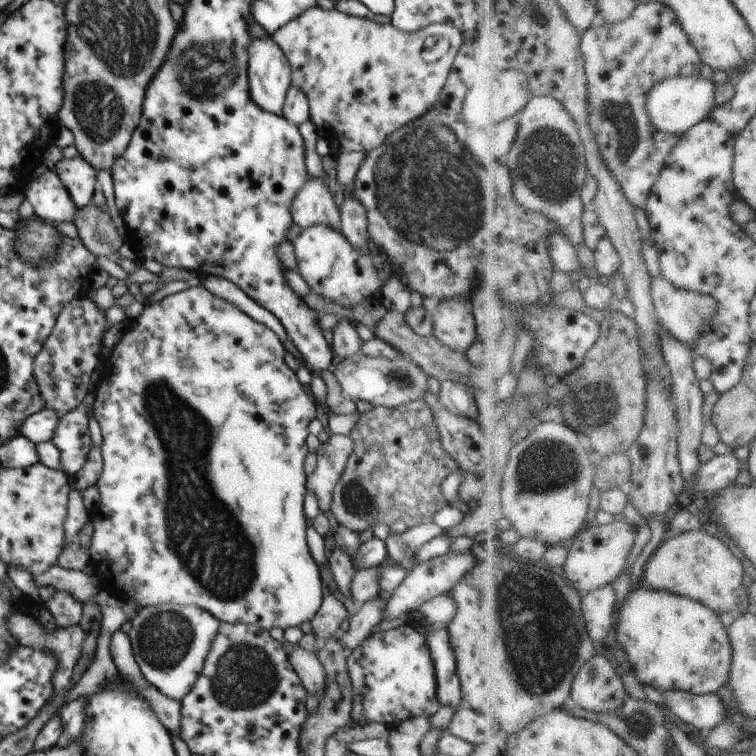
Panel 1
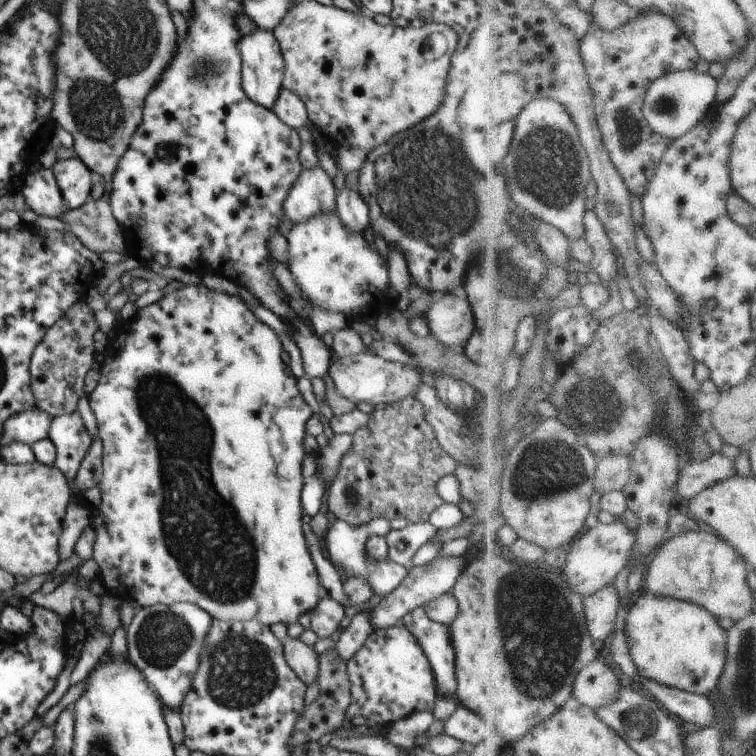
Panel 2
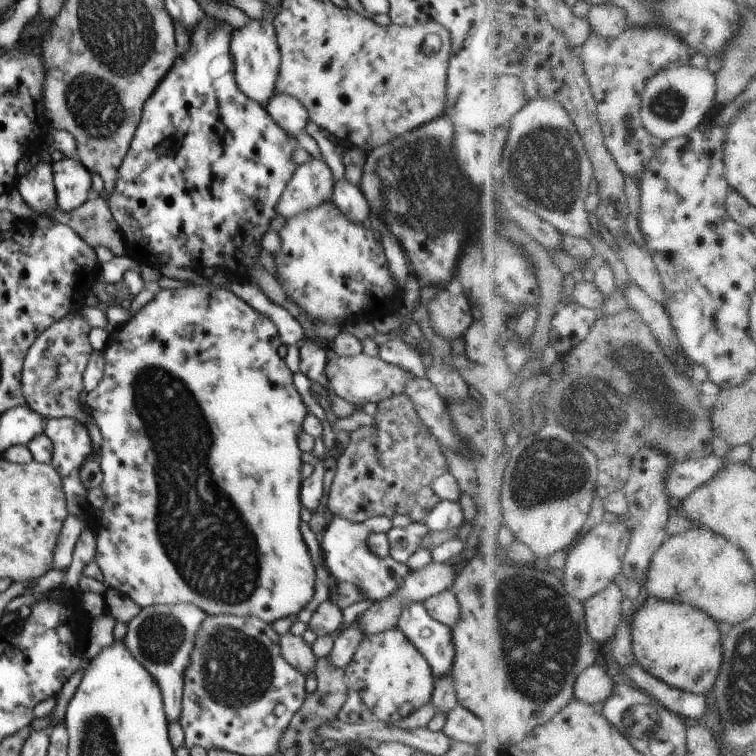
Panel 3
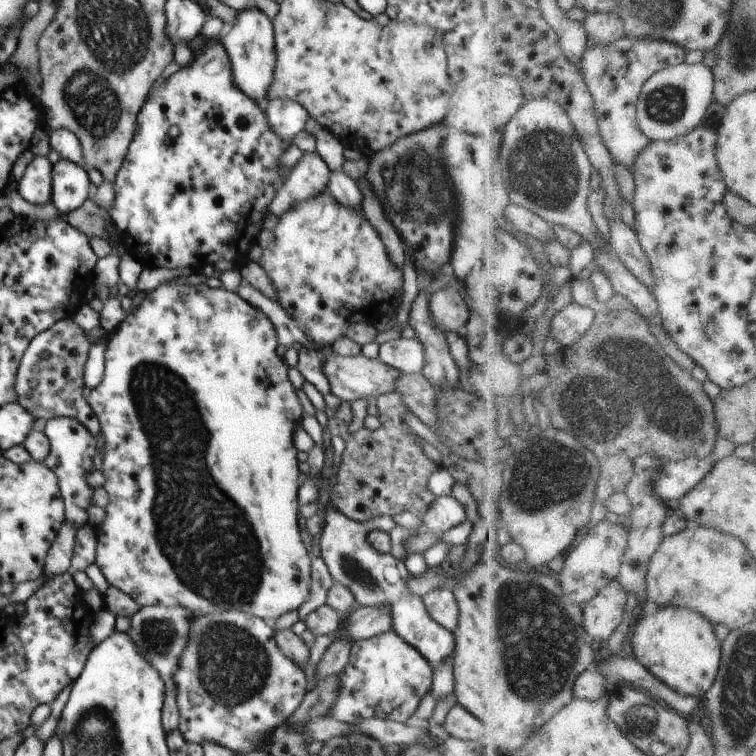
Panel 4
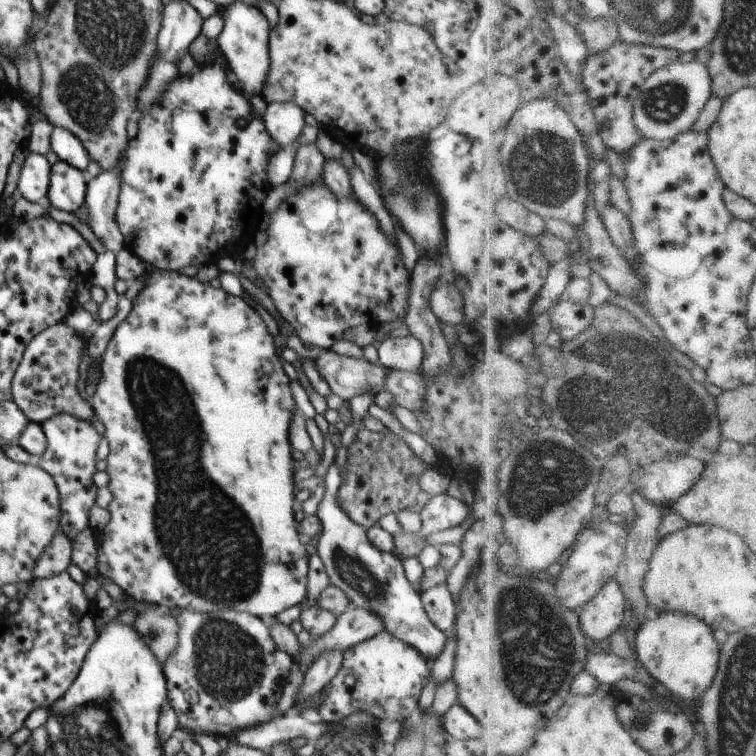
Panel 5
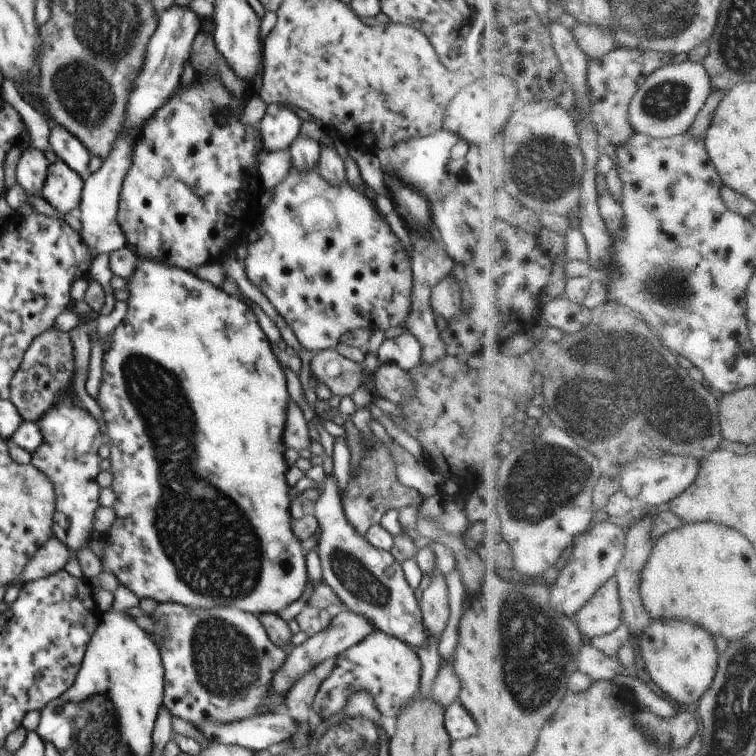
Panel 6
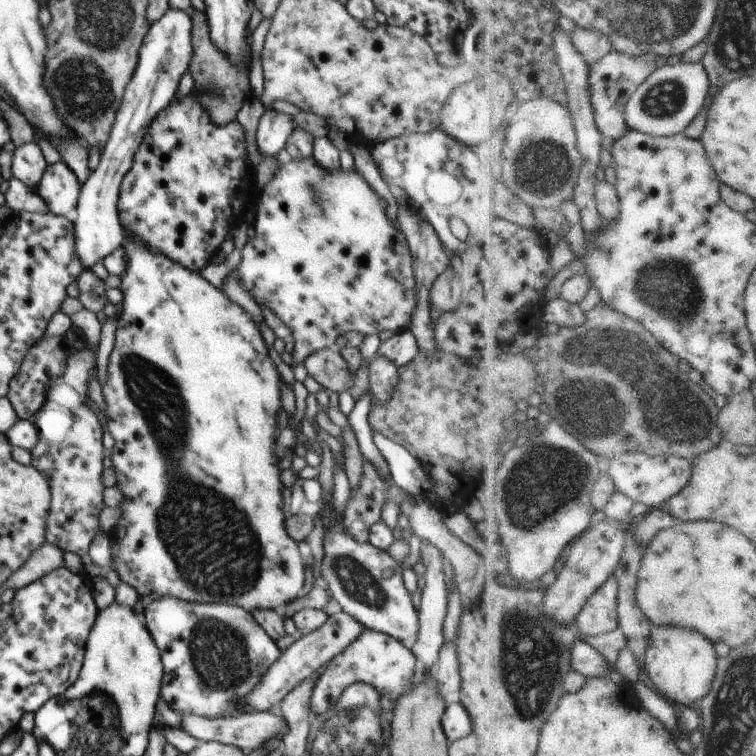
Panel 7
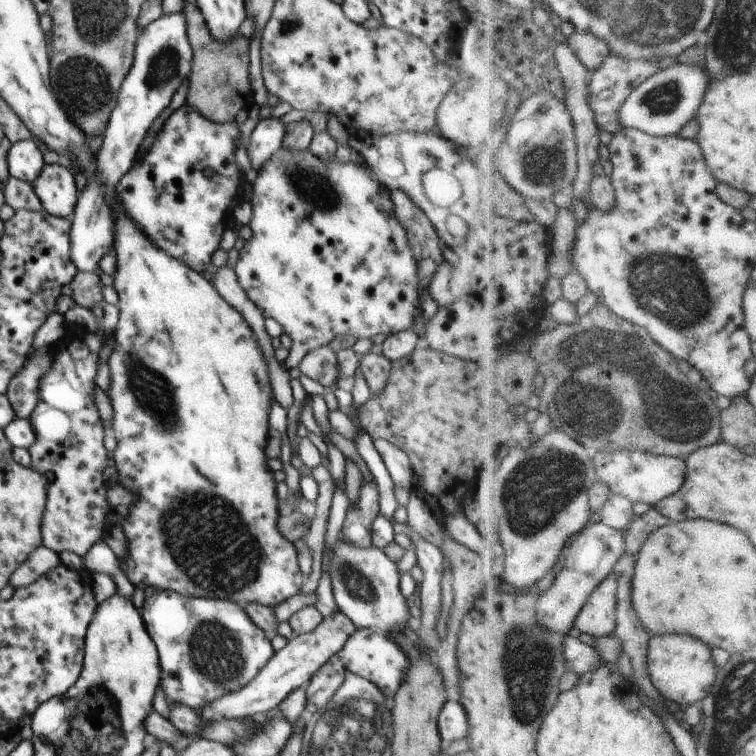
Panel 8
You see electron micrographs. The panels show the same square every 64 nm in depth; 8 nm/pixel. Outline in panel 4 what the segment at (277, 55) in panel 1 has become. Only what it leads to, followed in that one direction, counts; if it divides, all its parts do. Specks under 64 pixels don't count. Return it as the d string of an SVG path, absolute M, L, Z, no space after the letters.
M257 7L238 10L231 30L219 41L224 46L230 60L235 86L250 99L266 103L268 88L272 84L276 52L274 50L273 22Z

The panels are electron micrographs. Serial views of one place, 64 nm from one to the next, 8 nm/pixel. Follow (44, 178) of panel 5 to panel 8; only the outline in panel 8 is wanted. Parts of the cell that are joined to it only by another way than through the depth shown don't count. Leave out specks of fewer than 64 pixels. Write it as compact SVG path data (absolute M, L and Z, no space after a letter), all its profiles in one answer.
M20 140L11 144L7 152L8 170L10 177L32 183L45 166L42 152L33 140Z

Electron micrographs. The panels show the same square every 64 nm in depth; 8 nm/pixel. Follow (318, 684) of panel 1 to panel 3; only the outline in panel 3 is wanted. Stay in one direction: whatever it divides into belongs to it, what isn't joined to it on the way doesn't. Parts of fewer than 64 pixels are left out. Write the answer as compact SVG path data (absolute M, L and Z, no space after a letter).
M288 632L279 637L279 645L284 660L296 670L299 670L305 678L308 674L314 672L317 658L312 653L312 647L302 637L294 636L291 632Z

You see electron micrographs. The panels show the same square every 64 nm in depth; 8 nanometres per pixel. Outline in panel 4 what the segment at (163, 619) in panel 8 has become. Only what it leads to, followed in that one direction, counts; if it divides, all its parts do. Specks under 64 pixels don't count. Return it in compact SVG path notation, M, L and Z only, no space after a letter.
M238 610L195 615L188 642L174 670L176 704L180 714L177 729L185 742L202 745L210 740L234 753L263 750L268 734L282 727L298 709L307 691L306 675L278 649L272 630L263 619Z

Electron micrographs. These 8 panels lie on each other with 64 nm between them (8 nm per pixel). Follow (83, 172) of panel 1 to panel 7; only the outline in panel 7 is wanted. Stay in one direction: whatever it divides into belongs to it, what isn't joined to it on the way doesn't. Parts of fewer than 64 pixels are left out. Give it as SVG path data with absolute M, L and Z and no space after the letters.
M63 162L48 165L38 182L37 194L46 202L49 212L72 217L77 206L81 185L74 172Z

